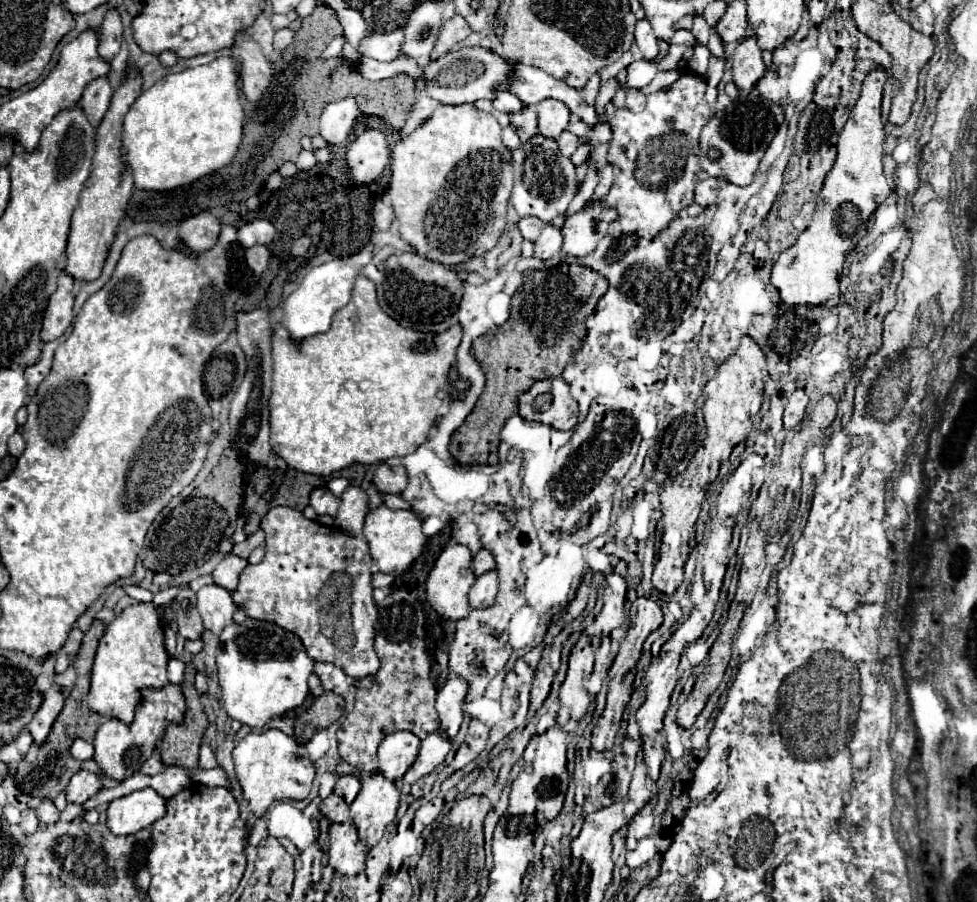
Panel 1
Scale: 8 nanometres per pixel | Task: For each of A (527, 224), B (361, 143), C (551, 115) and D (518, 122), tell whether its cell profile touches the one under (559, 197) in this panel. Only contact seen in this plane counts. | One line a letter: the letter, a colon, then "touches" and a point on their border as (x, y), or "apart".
A: touches (533, 216)
B: touches (513, 175)
C: touches (546, 136)
D: touches (530, 138)

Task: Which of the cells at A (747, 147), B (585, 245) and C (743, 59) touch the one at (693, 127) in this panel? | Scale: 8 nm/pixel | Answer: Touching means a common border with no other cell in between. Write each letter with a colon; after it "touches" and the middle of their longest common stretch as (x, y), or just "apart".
A: touches (699, 144)
B: touches (616, 217)
C: apart

